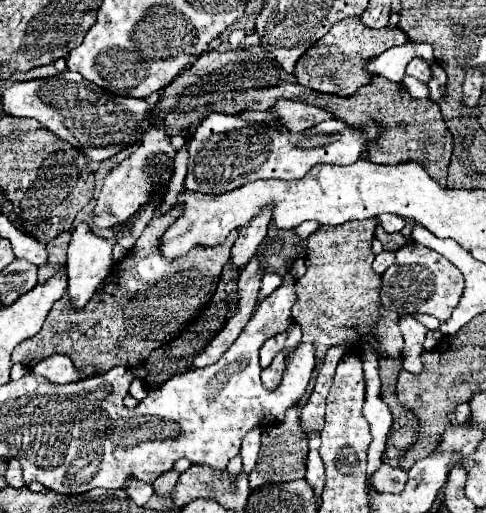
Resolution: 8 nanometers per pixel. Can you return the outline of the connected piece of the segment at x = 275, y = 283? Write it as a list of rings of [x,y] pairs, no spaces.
[[[264,274],[264,278],[262,278],[262,286],[260,286],[260,296],[258,296],[258,300],[264,300],[268,294],[272,294],[278,286],[280,286],[280,282],[282,282],[282,278],[278,276],[278,274]]]

